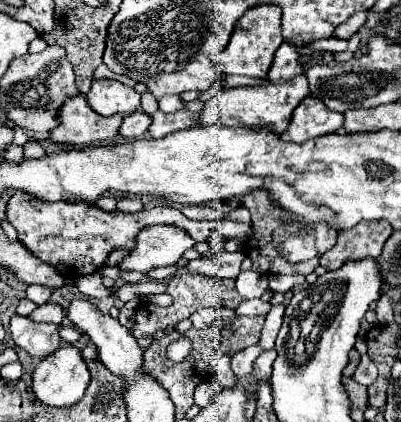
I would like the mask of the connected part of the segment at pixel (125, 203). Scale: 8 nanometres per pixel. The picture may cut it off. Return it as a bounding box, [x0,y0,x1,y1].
[117,198,143,212]

